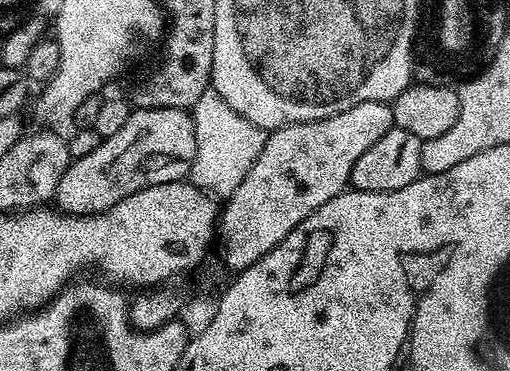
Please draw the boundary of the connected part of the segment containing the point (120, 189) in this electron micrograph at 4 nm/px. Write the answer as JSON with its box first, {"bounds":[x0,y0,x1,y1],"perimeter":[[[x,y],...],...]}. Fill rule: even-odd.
{"bounds":[53,107,196,215],"perimeter":[[[143,107],[131,110],[128,121],[112,137],[103,139],[88,157],[73,160],[60,177],[53,202],[67,215],[95,215],[112,209],[124,197],[152,185],[185,180],[196,157],[193,118],[183,109]]]}

